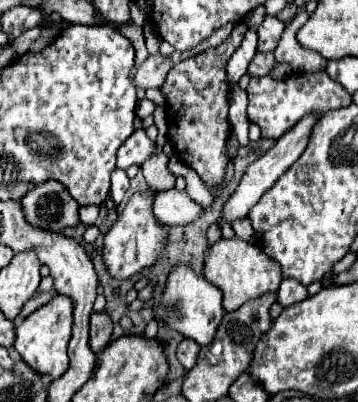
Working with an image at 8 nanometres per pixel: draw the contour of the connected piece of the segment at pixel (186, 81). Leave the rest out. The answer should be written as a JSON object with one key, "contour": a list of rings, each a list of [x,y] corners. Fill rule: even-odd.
{"contour":[[[238,22],[230,36],[216,48],[210,48],[202,54],[196,54],[184,62],[178,62],[172,72],[166,76],[166,82],[162,84],[160,92],[166,98],[182,98],[184,96],[184,110],[180,114],[174,114],[172,110],[166,112],[166,124],[168,124],[168,140],[172,142],[176,156],[190,168],[198,172],[198,176],[206,182],[206,186],[220,186],[224,178],[224,170],[228,164],[226,156],[226,140],[230,136],[230,118],[228,118],[228,94],[230,94],[230,84],[224,78],[226,76],[226,64],[234,50],[240,46],[244,32],[248,28]],[[200,94],[202,102],[196,104],[186,104],[192,102]]]}

